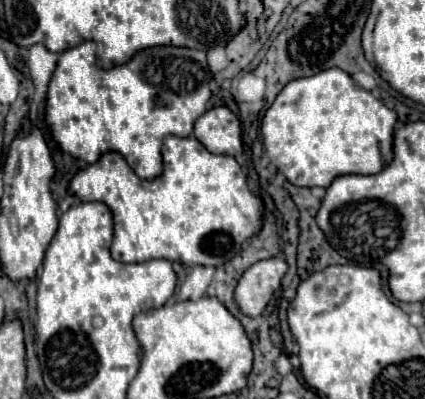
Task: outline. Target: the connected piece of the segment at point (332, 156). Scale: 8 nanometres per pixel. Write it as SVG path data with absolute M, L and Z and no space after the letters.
M339 68L323 70L309 78L291 80L267 108L261 120L261 138L269 162L295 186L327 188L337 176L345 174L377 174L391 160L393 126L397 114L389 110L371 92L353 86L349 74Z

